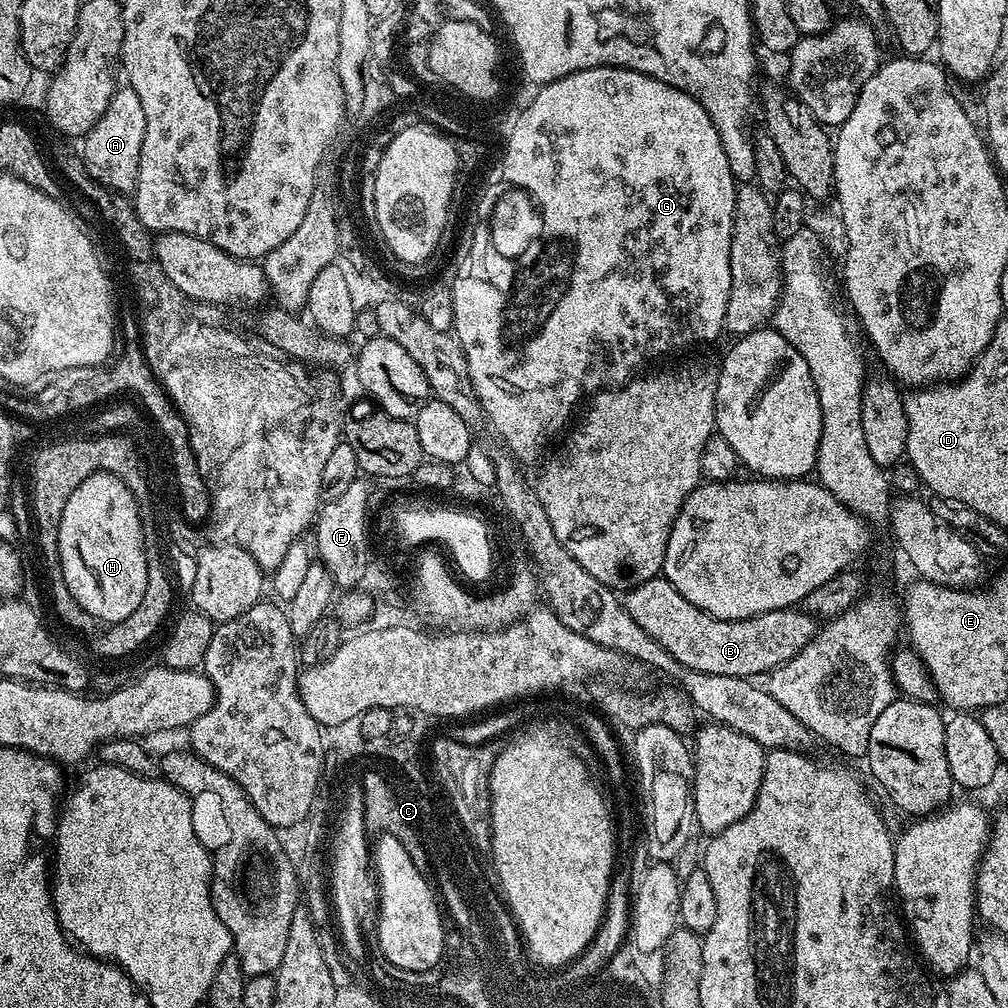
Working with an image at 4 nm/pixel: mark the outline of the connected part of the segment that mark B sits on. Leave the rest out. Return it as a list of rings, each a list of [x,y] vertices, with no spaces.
[[[793,606],[782,610],[770,610],[766,614],[751,616],[745,620],[726,620],[726,626],[736,626],[736,630],[680,630],[676,632],[676,624],[672,624],[672,632],[651,632],[650,638],[658,642],[671,654],[675,660],[682,662],[682,666],[688,666],[691,670],[701,671],[702,674],[741,676],[745,678],[763,677],[771,673],[772,669],[790,662],[802,646],[806,646],[816,637],[818,631],[817,617],[809,616],[799,607]]]

